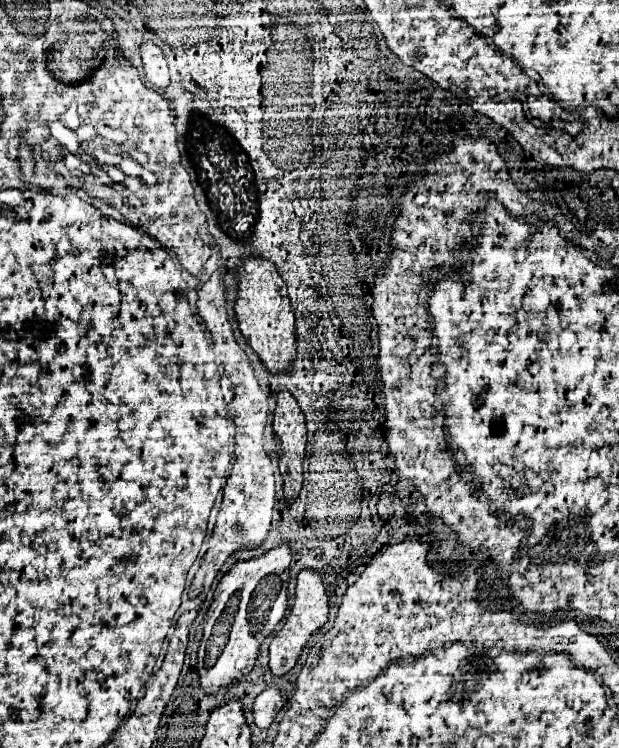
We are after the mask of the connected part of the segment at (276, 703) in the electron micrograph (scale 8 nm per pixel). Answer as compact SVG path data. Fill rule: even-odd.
M268 686L266 690L262 690L256 700L254 700L254 722L260 730L266 730L274 718L278 716L278 712L282 710L282 694L278 688Z

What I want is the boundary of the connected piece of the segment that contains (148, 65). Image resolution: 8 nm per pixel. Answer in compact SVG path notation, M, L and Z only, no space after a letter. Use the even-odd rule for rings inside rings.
M144 42L142 44L142 62L144 62L146 80L158 88L166 88L170 82L170 76L168 76L168 64L166 64L162 50L156 48L156 44L152 44L152 42Z

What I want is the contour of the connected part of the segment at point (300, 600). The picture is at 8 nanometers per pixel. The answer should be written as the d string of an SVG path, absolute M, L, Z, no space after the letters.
M304 568L298 574L296 600L292 604L292 612L288 614L282 630L278 630L270 642L270 670L272 670L272 674L276 674L276 676L286 674L296 664L296 660L298 660L302 648L306 646L308 638L314 632L318 632L326 624L326 620L328 620L328 594L326 594L322 576L314 568Z

